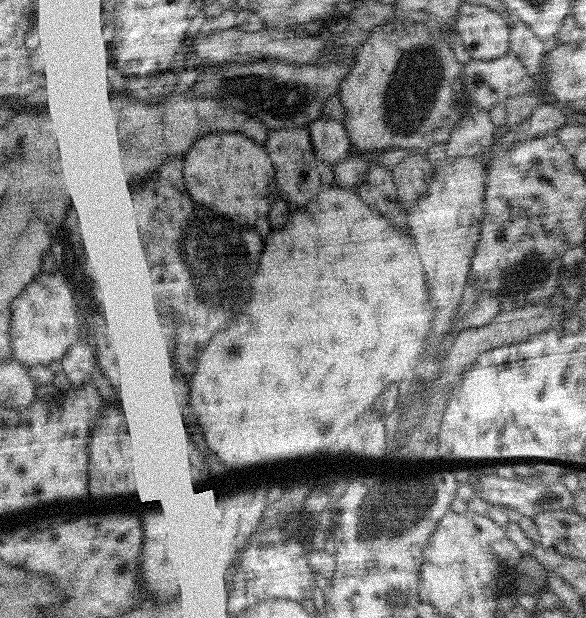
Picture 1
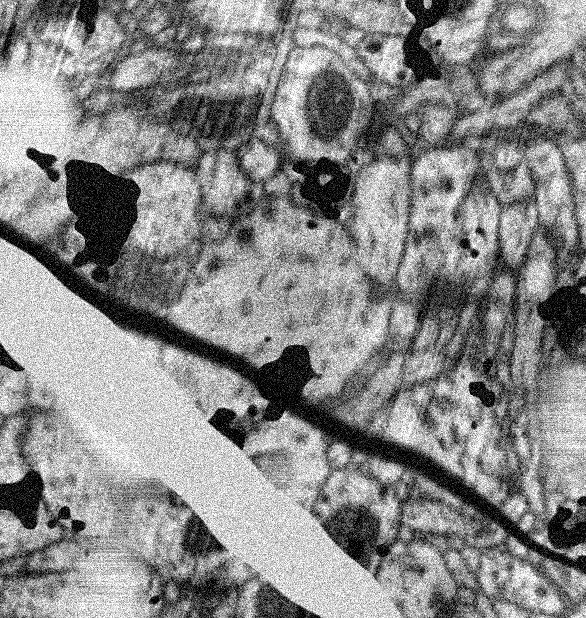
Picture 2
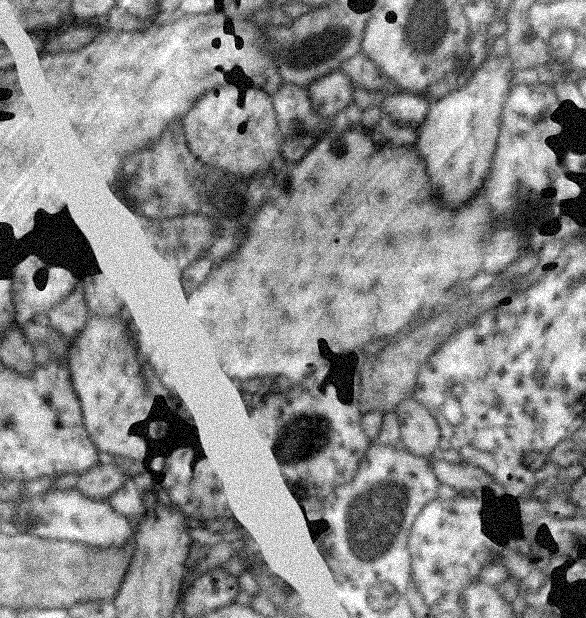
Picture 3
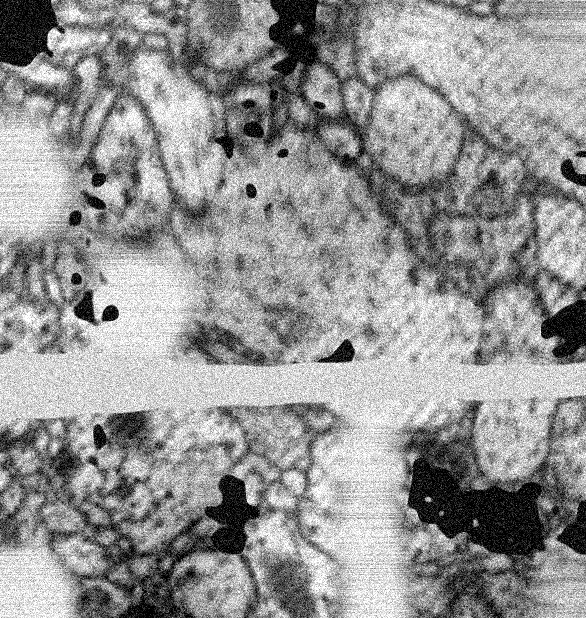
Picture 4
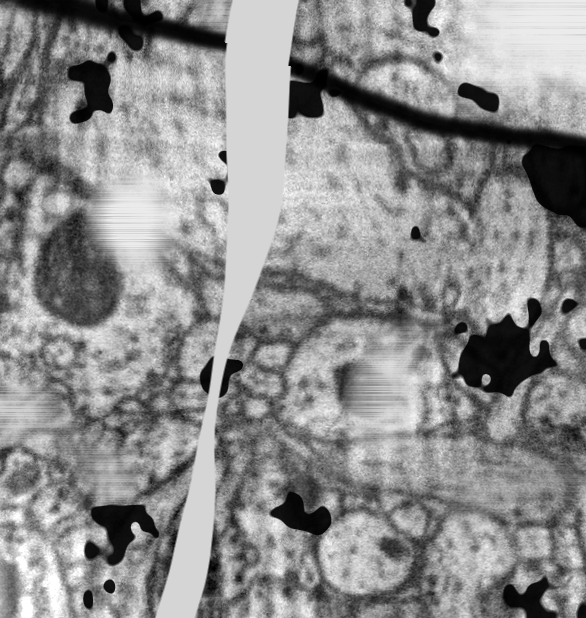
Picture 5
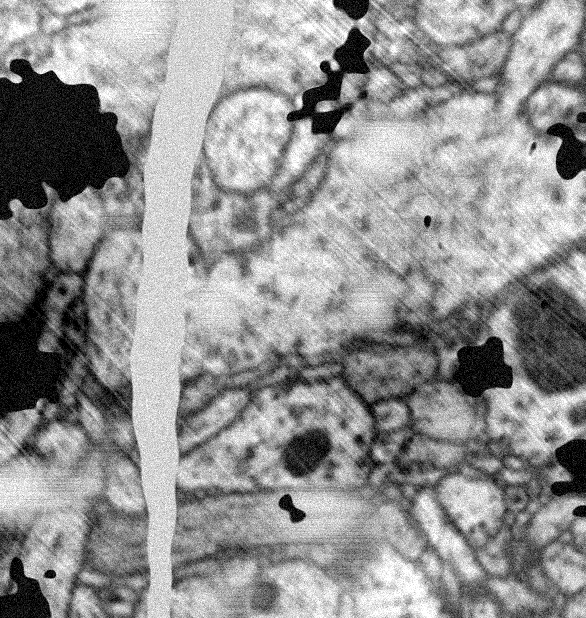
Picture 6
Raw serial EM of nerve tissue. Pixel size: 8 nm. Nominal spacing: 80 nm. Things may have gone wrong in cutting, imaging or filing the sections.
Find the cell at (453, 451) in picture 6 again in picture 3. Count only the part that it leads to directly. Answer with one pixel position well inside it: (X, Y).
(467, 480)

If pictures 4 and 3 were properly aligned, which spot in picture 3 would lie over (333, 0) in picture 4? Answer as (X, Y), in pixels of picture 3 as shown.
(308, 8)

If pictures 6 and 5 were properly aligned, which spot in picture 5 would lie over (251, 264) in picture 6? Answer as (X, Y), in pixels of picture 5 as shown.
(427, 194)

